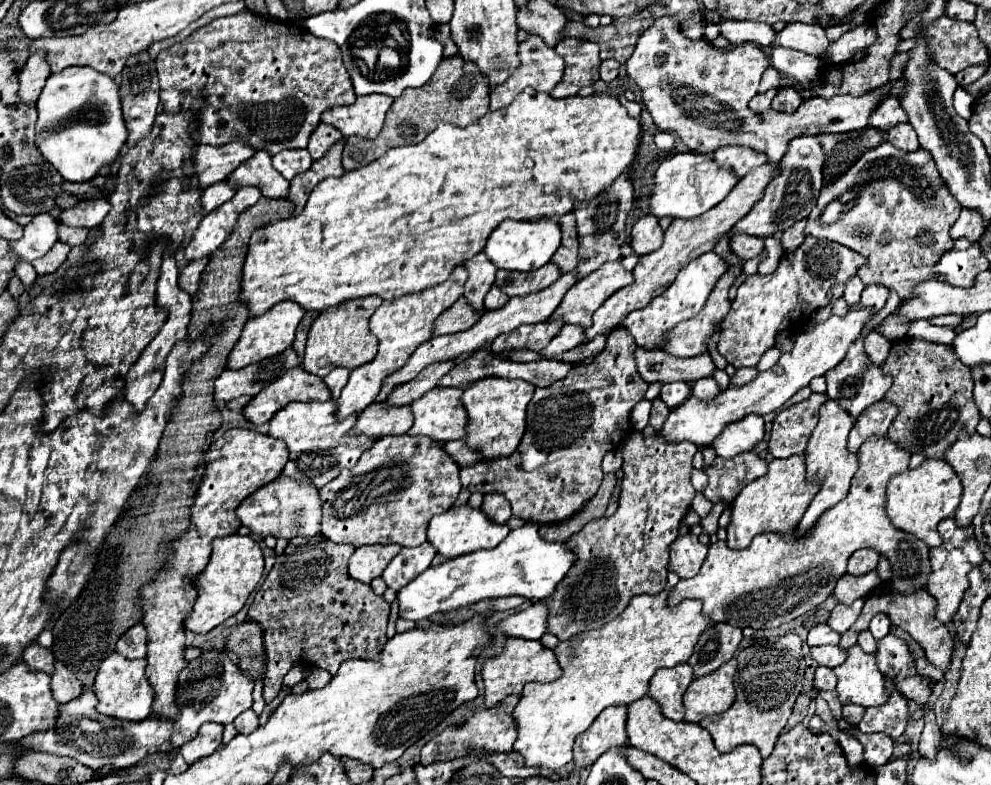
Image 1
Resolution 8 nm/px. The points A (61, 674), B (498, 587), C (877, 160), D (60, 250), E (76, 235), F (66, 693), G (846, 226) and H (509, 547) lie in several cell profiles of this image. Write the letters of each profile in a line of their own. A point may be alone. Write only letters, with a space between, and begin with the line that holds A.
A F
B H
C G
D
E

